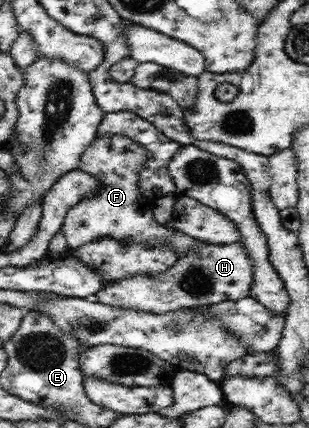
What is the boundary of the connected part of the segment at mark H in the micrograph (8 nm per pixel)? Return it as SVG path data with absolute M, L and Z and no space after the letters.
M198 242L177 255L176 261L164 271L137 271L108 283L96 295L120 306L135 307L146 311L172 311L182 308L206 308L218 303L234 301L249 295L252 264L240 244L215 245Z

